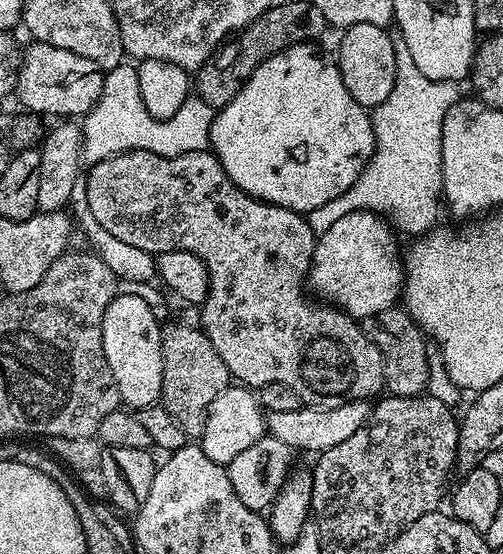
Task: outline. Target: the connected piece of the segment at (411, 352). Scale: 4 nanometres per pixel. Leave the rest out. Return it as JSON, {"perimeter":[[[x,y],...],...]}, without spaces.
{"perimeter":[[[393,306],[378,310],[378,314],[373,316],[363,317],[359,326],[384,356],[384,383],[387,391],[394,396],[421,395],[428,387],[427,339],[416,321],[403,307]]]}

